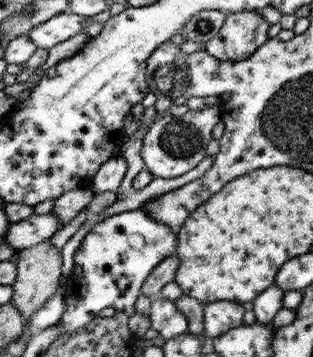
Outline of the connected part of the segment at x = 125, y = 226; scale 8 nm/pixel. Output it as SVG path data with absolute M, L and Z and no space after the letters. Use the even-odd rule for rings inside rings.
M136 209L106 217L89 231L74 254L72 273L64 279L66 306L62 317L57 322L58 326L61 325L63 328L59 336L76 334L78 330L86 328L86 324L95 316L99 316L100 310L109 306L112 306L116 312L122 311L132 316L135 313L135 299L142 294L142 285L150 276L152 268L156 268L164 258L172 256L178 246L178 241L176 241L178 235L175 230L166 224L157 222L146 209Z

